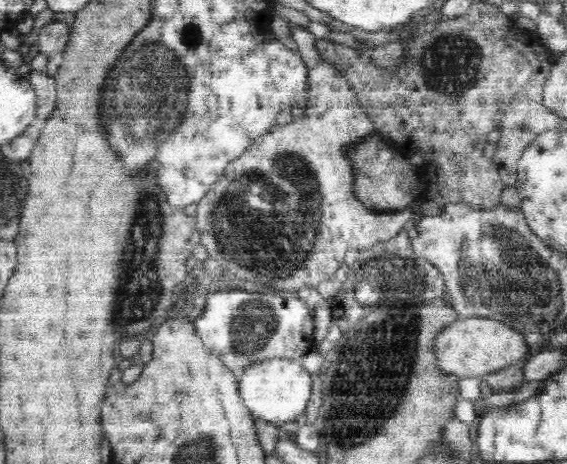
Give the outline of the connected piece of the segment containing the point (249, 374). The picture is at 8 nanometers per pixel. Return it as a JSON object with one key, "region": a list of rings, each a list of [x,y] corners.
{"region":[[[269,359],[240,372],[239,393],[253,417],[281,425],[305,414],[313,386],[311,376],[303,367],[302,359]]]}

